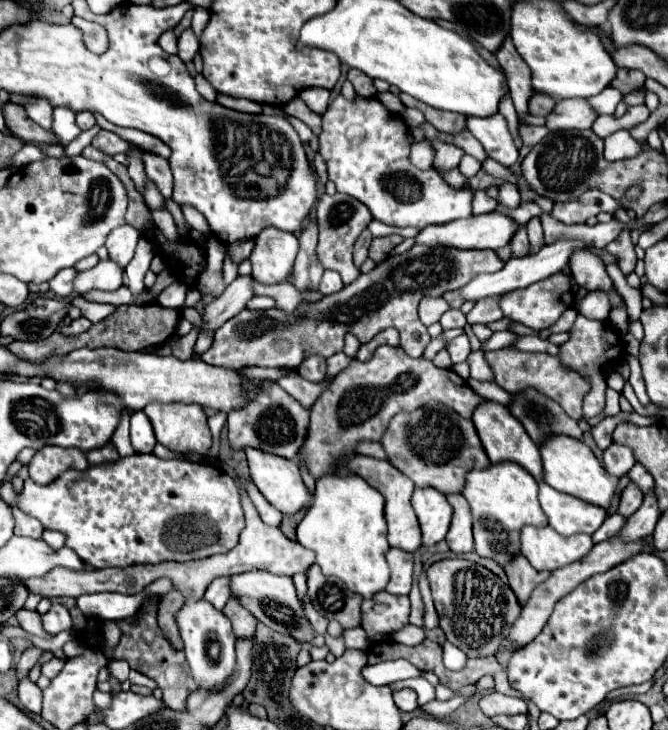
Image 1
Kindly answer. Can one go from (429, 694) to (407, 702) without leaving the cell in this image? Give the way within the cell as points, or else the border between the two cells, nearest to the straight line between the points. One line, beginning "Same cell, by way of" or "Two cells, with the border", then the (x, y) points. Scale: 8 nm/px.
Two cells, with the border (393, 692), (406, 688), (413, 689), (413, 691), (416, 691), (419, 706)

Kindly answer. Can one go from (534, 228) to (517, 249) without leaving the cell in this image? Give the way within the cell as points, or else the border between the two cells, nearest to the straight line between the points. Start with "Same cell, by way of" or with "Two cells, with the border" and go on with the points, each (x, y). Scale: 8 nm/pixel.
Two cells, with the border (525, 225), (527, 227), (530, 249)

